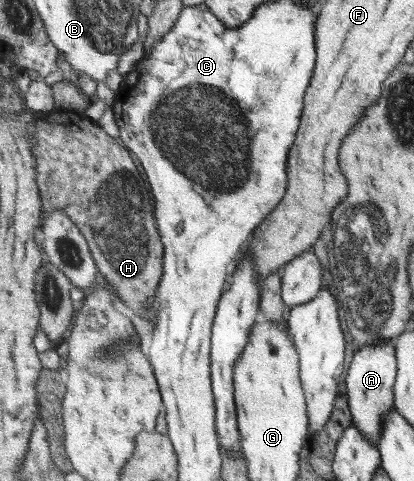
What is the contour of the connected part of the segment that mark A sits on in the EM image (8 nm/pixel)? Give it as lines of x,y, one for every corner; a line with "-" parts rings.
390,338
386,342
355,351
350,373
345,382
350,398
350,410
354,416
353,426
364,432
364,438
372,440
372,444
376,446
379,446
382,438
386,414
395,408
395,384
398,372
395,346
395,341

